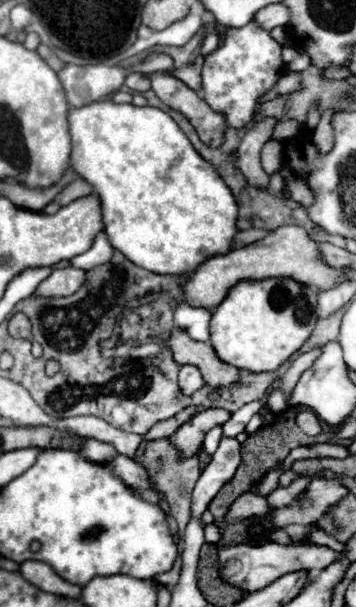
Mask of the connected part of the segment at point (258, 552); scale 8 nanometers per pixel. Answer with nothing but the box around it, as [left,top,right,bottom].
[218,543,338,591]

